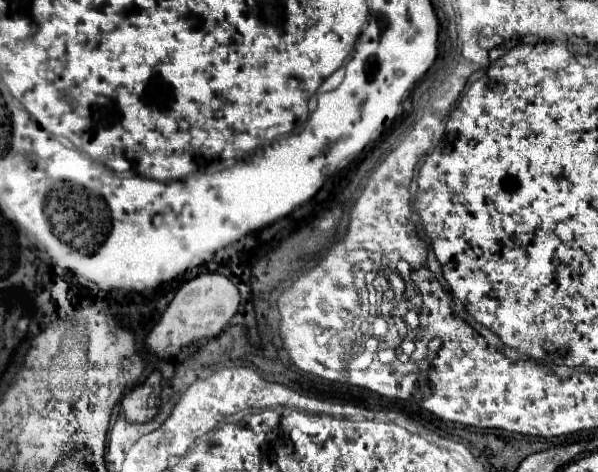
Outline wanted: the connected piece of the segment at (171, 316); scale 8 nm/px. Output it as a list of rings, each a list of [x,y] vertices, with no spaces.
[[[224,275],[194,277],[178,289],[172,303],[164,311],[160,323],[146,337],[146,347],[154,355],[168,359],[170,355],[176,355],[184,345],[188,345],[192,341],[216,337],[224,329],[224,325],[234,317],[238,303],[240,303],[240,293],[234,287],[234,283],[230,279],[226,279]]]

